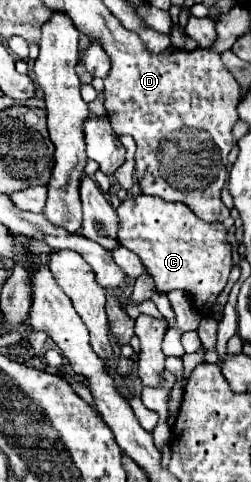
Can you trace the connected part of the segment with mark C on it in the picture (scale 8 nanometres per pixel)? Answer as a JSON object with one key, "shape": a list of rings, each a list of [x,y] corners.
{"shape":[[[145,194],[121,202],[117,214],[121,220],[121,244],[141,258],[147,274],[155,280],[157,292],[169,294],[171,290],[183,290],[193,298],[199,312],[207,316],[219,292],[227,286],[233,266],[233,250],[225,238],[227,228],[219,222],[203,222],[185,204],[165,202]]]}

